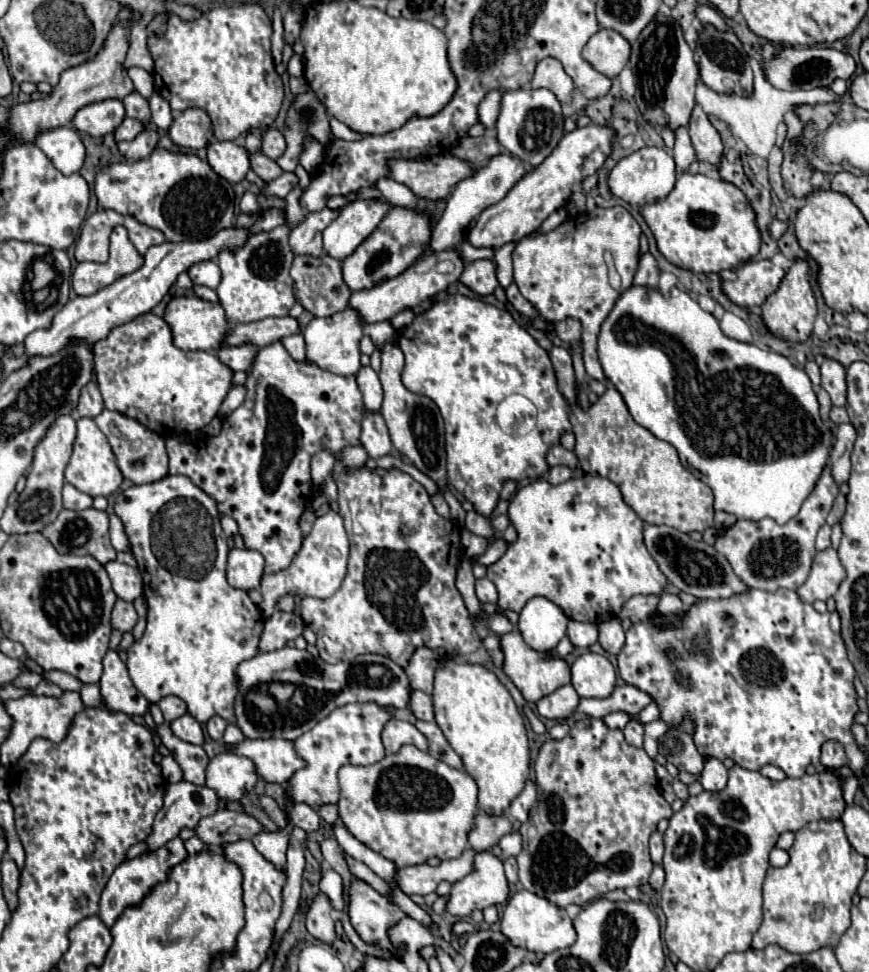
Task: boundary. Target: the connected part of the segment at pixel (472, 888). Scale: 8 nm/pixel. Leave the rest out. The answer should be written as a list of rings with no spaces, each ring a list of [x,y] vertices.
[[[491,850],[475,856],[475,874],[451,886],[451,900],[447,912],[469,918],[473,910],[505,904],[509,898],[509,882],[503,872],[503,862]]]

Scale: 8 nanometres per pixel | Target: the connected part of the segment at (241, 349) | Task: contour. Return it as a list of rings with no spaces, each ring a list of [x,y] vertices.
[[[237,346],[237,348],[221,348],[217,352],[219,360],[231,368],[233,372],[245,372],[249,370],[253,358],[255,358],[255,350],[259,350],[257,346]]]

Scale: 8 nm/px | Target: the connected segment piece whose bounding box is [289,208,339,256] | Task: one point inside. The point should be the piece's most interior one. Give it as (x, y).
(305, 239)

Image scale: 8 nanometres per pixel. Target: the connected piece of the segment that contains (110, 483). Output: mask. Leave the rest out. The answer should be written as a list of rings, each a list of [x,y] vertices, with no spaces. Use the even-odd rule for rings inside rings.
[[[81,418],[77,422],[77,440],[73,444],[73,454],[65,470],[65,480],[73,484],[77,490],[89,494],[89,496],[109,496],[113,494],[119,484],[123,482],[123,474],[115,464],[115,456],[111,452],[111,446],[105,438],[105,434],[95,426],[91,418]]]

